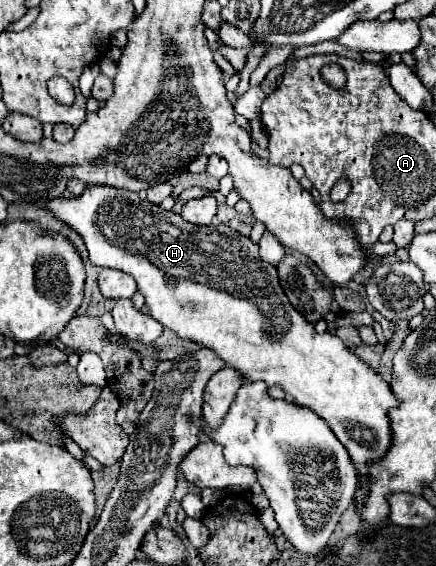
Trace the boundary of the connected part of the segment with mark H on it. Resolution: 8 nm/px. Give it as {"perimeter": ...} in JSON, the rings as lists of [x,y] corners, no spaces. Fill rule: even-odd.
{"perimeter":[[[85,186],[77,198],[55,198],[41,206],[83,238],[91,264],[131,274],[137,290],[145,296],[149,314],[165,328],[213,350],[227,366],[239,370],[245,380],[263,380],[267,386],[281,386],[291,402],[311,408],[319,418],[329,422],[329,428],[347,448],[353,462],[365,464],[385,454],[391,444],[387,410],[399,404],[389,384],[337,336],[315,332],[285,298],[277,268],[261,260],[259,246],[249,236],[239,234],[227,224],[189,224],[179,214],[165,212],[161,206],[147,202],[139,192],[115,190],[113,186]]]}

